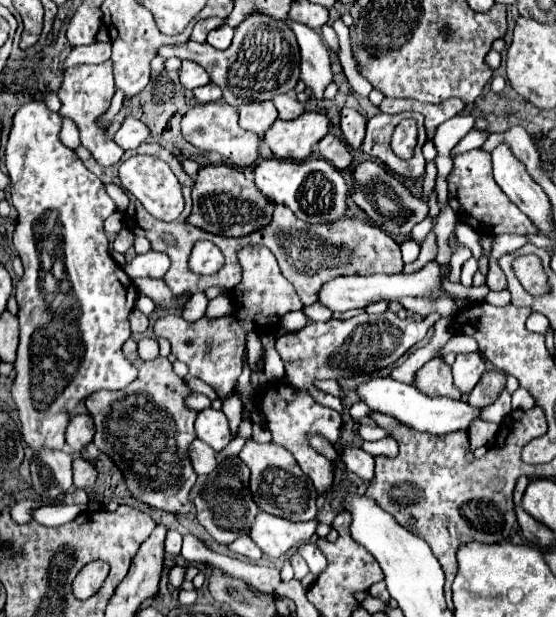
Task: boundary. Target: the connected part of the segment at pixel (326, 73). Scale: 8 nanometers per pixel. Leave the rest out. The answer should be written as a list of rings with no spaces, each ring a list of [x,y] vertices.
[[[288,21],[290,29],[296,35],[300,47],[300,79],[306,87],[312,89],[312,95],[322,99],[326,85],[334,79],[330,71],[330,53],[328,47],[322,43],[320,35],[306,27],[304,23]]]

